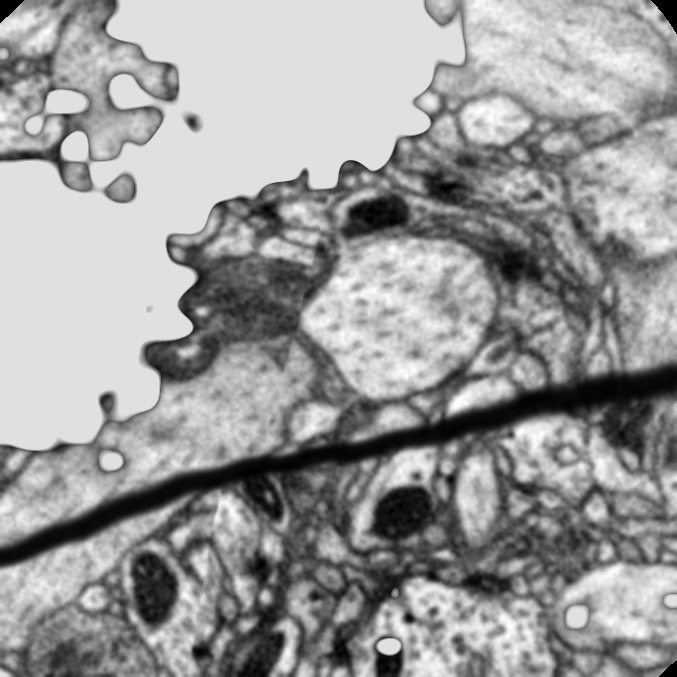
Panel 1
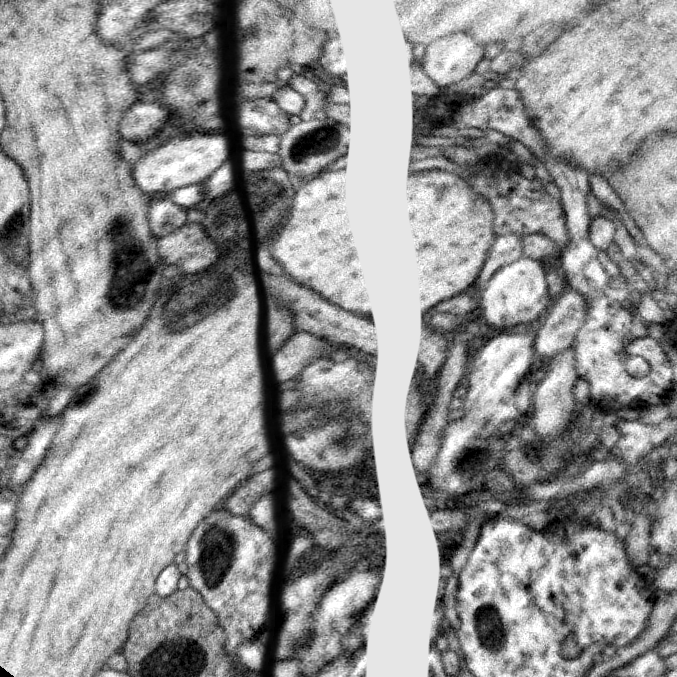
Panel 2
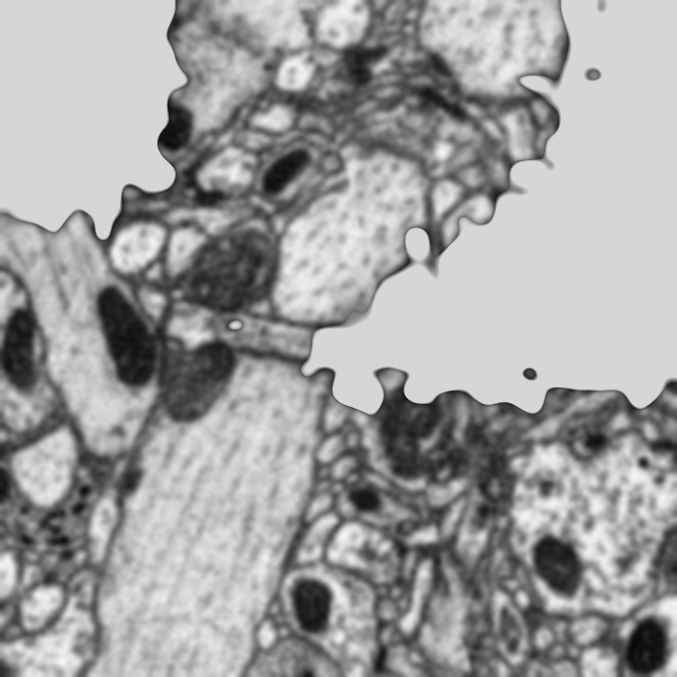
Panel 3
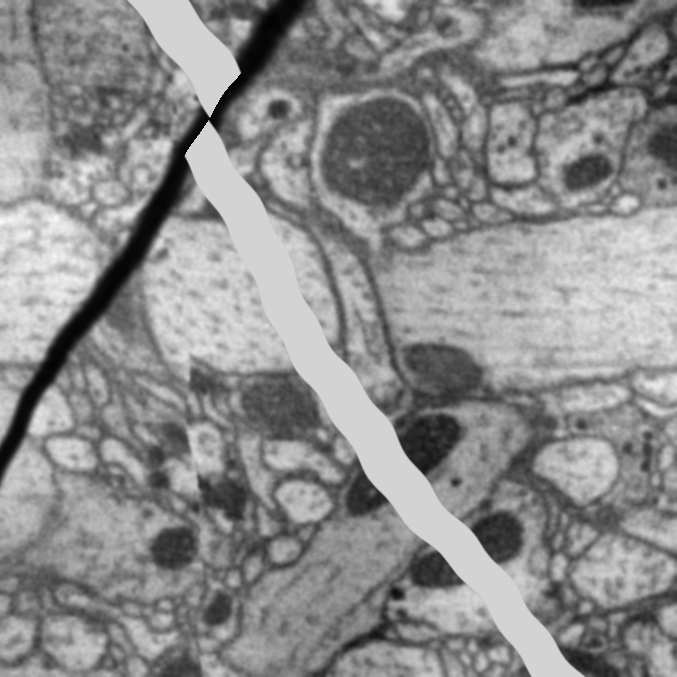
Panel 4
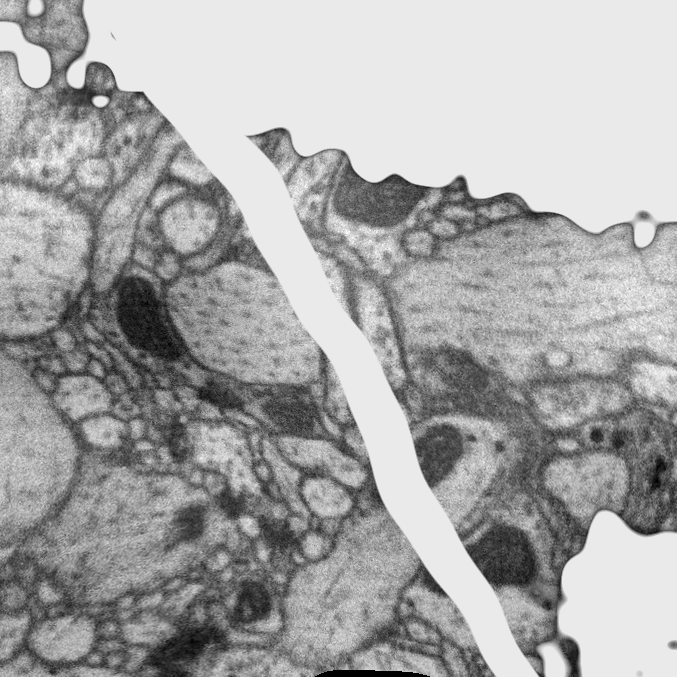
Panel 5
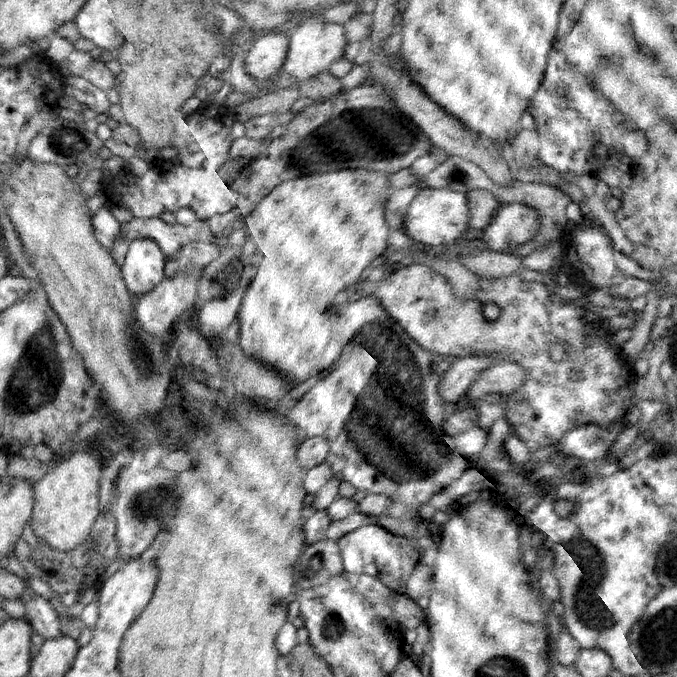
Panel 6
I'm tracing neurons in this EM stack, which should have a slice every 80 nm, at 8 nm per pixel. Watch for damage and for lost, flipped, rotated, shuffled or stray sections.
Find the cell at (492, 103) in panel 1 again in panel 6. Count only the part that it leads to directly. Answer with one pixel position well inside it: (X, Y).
(314, 45)

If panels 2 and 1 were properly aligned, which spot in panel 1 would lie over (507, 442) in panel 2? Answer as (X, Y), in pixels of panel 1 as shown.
(431, 501)

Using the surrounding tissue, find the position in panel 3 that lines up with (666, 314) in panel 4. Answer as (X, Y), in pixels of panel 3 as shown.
(151, 624)

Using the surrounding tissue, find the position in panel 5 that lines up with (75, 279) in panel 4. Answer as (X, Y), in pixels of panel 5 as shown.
(44, 265)

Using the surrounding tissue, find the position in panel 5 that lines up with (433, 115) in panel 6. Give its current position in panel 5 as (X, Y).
(105, 275)

